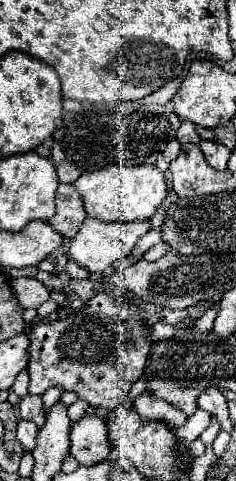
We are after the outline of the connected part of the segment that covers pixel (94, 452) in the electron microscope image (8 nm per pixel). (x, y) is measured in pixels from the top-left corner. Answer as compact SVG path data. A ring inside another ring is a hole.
M84 415L70 429L70 455L80 465L96 465L110 457L108 427L96 415Z

